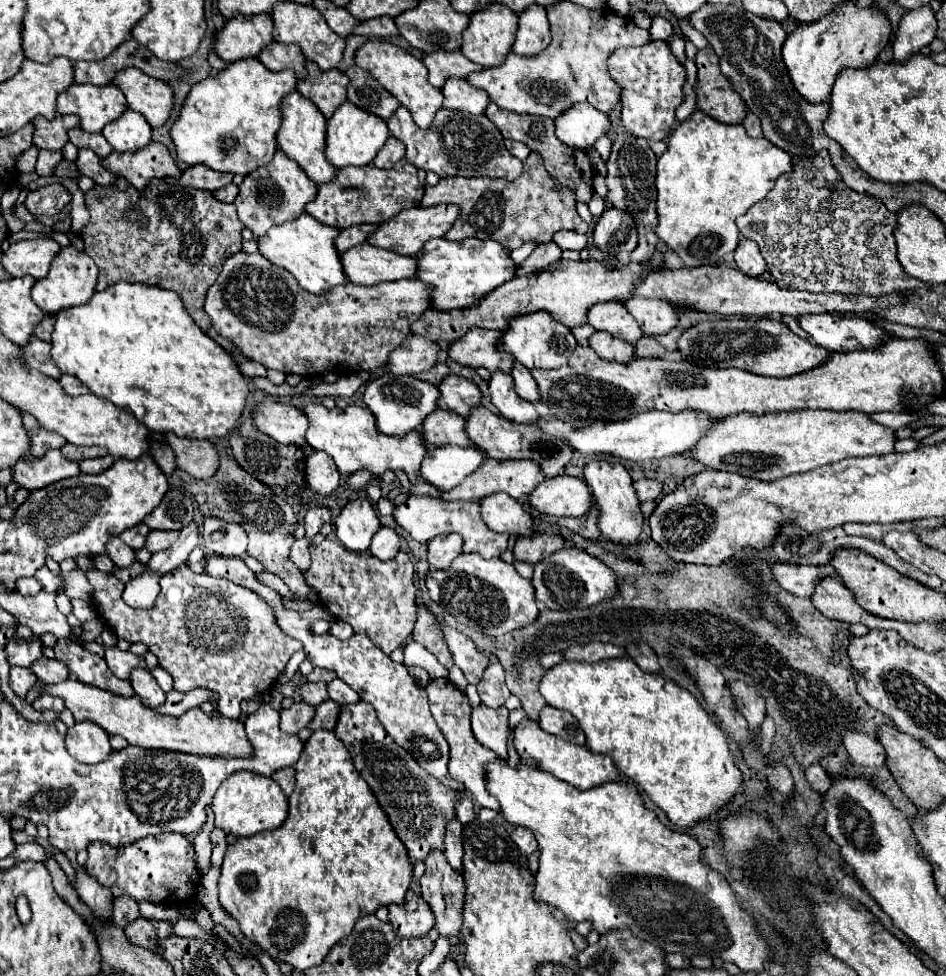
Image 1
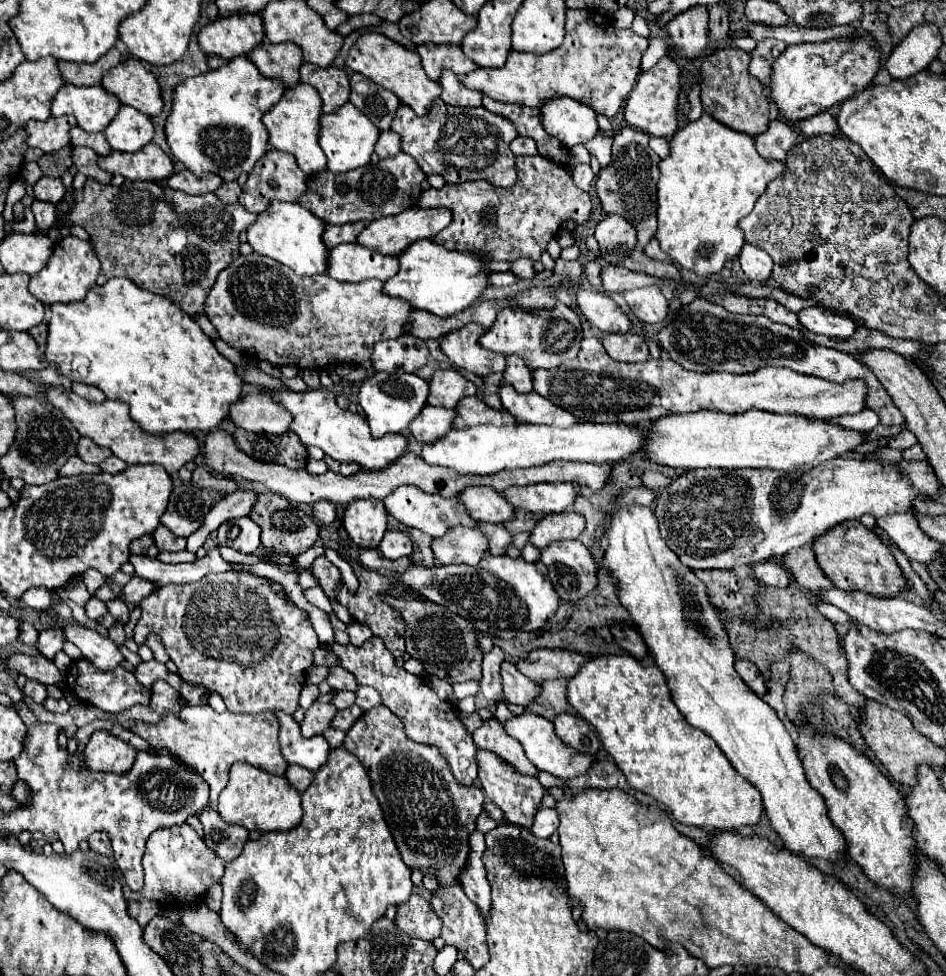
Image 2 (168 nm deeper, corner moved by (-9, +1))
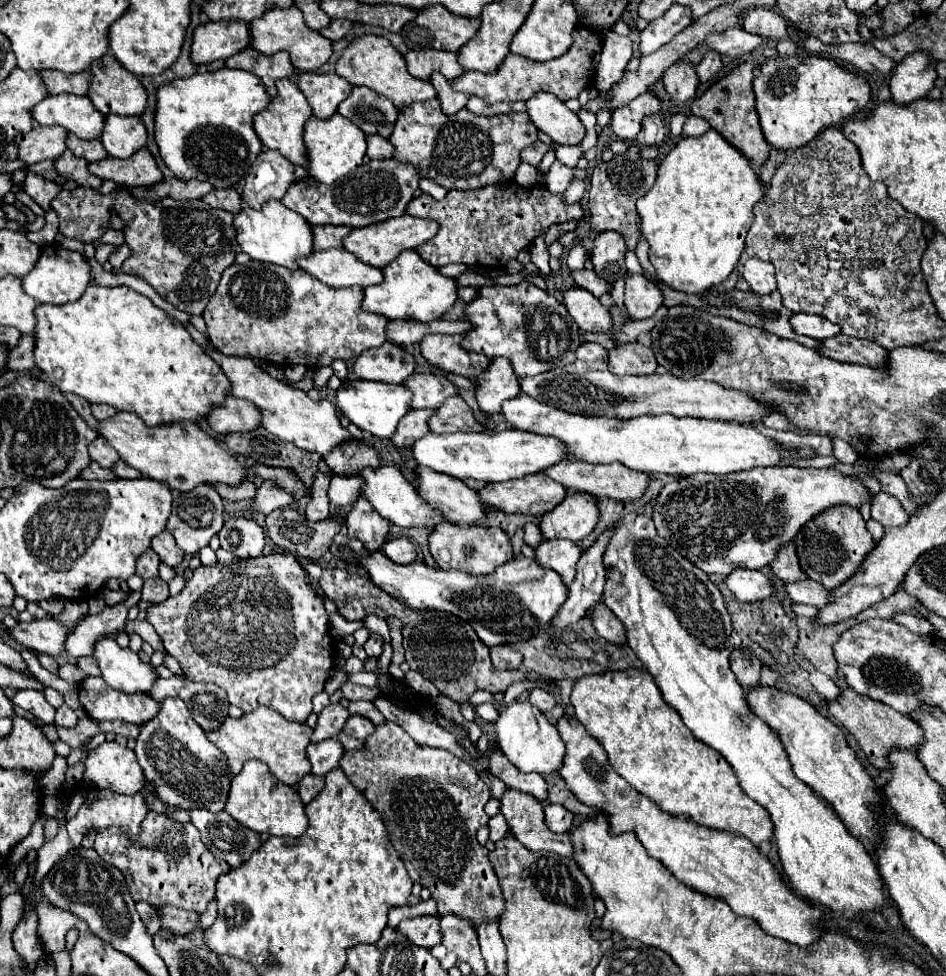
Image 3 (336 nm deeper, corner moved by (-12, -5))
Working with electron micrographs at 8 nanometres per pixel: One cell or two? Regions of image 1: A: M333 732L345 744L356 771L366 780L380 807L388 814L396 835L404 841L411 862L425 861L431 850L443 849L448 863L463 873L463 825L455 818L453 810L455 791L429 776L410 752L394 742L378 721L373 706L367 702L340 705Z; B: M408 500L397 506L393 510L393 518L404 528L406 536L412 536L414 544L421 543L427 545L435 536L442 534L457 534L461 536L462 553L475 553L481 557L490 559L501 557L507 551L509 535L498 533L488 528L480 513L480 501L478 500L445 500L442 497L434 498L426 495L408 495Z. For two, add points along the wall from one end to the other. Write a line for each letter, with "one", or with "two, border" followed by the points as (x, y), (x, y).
A: two, border (454, 817), (444, 827), (443, 849)
B: one

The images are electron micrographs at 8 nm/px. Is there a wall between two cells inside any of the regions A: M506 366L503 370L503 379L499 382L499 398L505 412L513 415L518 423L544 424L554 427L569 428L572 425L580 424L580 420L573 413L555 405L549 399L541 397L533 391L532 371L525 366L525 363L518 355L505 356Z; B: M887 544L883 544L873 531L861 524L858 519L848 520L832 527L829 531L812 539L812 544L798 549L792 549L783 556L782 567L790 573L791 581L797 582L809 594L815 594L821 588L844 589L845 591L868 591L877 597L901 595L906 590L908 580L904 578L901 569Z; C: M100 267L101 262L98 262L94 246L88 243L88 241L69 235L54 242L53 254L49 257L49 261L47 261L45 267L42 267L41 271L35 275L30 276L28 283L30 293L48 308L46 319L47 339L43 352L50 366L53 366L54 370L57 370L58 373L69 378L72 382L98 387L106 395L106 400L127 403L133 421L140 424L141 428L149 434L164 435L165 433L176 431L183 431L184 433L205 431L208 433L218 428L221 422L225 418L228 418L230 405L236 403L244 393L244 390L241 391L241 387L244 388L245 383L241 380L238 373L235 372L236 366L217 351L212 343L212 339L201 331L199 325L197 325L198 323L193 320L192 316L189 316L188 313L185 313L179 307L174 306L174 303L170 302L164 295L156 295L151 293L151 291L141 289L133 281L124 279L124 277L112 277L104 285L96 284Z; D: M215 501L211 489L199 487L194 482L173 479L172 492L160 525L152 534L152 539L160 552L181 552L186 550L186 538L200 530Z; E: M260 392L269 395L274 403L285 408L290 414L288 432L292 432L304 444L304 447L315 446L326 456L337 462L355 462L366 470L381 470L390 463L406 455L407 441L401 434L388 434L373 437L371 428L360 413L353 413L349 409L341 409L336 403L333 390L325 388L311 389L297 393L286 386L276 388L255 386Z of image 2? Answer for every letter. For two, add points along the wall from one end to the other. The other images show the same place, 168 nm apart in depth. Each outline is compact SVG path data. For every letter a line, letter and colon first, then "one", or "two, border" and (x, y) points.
A: two, border (500, 388), (503, 385), (510, 385), (518, 392), (532, 390)
B: two, border (812, 544), (813, 558), (817, 566), (834, 585)
C: two, border (95, 284), (86, 291), (86, 294), (80, 300), (53, 302), (47, 307)
D: two, border (160, 524), (162, 523), (177, 536), (185, 538)
E: one

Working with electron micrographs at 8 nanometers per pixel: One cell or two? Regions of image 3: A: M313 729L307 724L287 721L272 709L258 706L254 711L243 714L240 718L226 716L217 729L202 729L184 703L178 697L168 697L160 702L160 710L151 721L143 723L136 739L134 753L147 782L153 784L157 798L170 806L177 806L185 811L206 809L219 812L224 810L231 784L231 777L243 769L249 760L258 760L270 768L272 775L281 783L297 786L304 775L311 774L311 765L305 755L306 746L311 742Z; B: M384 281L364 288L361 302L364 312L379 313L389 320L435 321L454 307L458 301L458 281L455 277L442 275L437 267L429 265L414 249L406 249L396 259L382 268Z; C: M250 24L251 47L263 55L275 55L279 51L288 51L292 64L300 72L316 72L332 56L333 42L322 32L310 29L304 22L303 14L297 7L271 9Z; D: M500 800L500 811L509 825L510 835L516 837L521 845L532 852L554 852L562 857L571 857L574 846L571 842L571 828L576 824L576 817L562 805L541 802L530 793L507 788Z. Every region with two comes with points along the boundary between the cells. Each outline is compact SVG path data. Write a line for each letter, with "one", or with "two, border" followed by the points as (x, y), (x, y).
A: two, border (207, 732), (206, 737), (224, 756), (221, 769), (230, 778)
B: one
C: one
D: two, border (544, 803), (544, 823), (556, 834), (569, 833)

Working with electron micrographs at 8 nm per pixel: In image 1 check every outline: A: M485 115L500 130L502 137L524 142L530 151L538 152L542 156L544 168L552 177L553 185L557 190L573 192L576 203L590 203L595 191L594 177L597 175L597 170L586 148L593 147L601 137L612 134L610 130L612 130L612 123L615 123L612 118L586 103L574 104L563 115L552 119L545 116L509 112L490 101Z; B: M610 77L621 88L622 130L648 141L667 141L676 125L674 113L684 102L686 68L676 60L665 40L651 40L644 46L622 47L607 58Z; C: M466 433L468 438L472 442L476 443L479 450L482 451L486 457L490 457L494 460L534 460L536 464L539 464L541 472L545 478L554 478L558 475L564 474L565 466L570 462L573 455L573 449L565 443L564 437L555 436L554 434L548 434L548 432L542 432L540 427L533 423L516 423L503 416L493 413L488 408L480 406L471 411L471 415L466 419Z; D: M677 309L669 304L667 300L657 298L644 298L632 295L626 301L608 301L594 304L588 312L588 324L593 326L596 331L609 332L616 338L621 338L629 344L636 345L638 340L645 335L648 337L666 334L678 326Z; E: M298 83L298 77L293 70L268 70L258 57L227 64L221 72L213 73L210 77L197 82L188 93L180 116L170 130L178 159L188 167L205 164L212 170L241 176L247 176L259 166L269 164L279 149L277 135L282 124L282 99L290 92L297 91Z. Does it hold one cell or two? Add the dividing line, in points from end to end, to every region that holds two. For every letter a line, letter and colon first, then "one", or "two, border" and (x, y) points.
A: two, border (555, 119), (554, 132), (558, 138), (572, 147), (585, 150)
B: one
C: one
D: two, border (623, 301), (623, 305), (645, 334)
E: one

